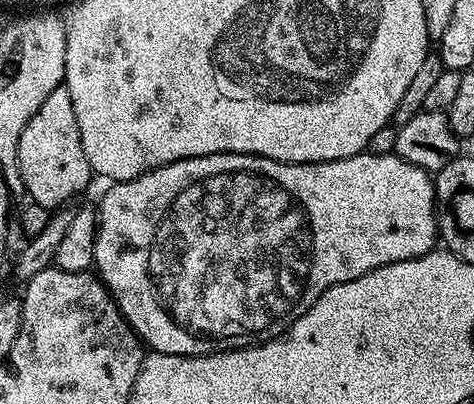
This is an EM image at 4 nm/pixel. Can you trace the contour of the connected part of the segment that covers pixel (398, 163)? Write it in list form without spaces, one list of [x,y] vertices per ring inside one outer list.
[[[363,151],[344,159],[303,165],[273,161],[247,153],[213,153],[161,165],[152,171],[141,173],[131,181],[111,184],[109,188],[103,195],[102,202],[96,205],[98,230],[93,268],[145,348],[164,355],[205,357],[208,353],[220,353],[224,349],[247,349],[249,345],[263,345],[273,337],[281,337],[293,321],[300,319],[300,315],[304,315],[304,311],[308,311],[308,307],[312,307],[312,303],[316,303],[316,299],[320,299],[320,295],[328,291],[328,287],[360,279],[360,275],[388,263],[416,259],[431,252],[439,240],[434,177],[427,170],[408,163],[395,152]]]

